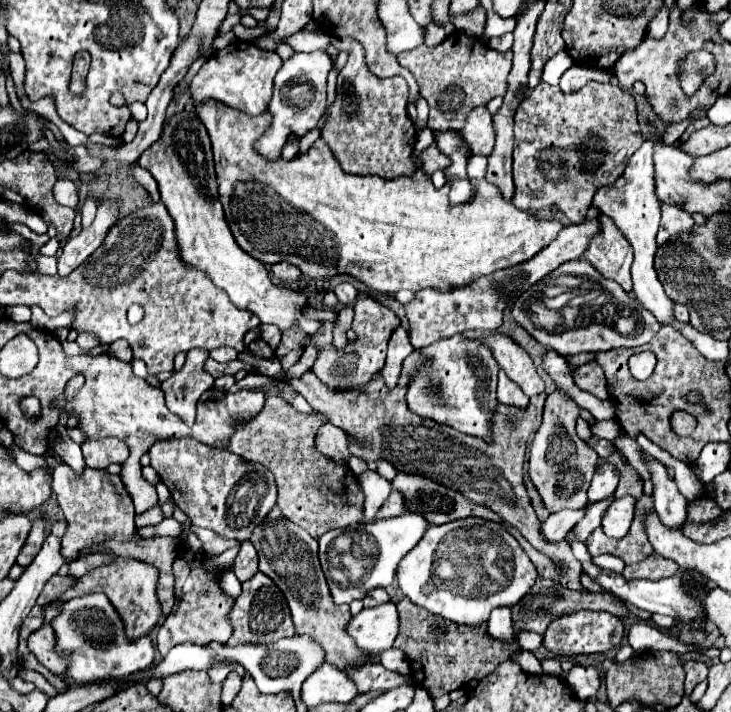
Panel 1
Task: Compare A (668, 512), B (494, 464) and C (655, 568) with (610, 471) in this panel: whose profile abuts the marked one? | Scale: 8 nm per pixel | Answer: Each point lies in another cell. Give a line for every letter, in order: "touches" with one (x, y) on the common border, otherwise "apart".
A: apart
B: apart
C: apart

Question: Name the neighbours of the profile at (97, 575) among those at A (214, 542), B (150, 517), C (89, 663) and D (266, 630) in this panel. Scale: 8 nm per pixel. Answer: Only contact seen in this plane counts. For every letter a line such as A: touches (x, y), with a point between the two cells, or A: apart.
A: apart
B: apart
C: touches (113, 607)
D: apart

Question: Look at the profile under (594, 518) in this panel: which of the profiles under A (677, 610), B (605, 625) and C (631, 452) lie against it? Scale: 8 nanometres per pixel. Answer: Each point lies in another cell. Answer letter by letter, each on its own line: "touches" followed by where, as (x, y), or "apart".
A: touches (579, 538)
B: apart
C: apart

